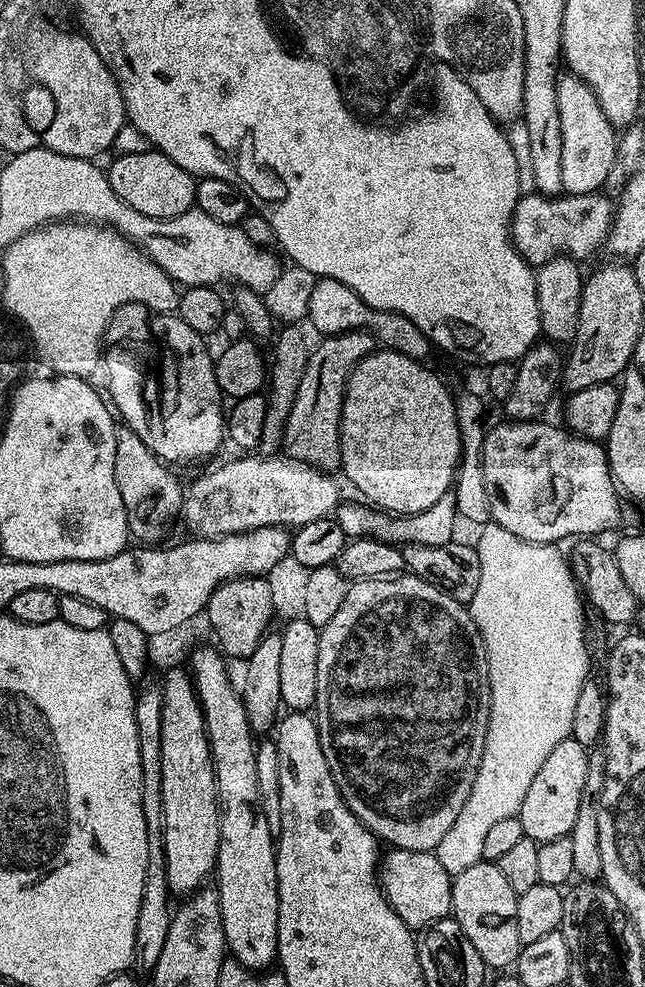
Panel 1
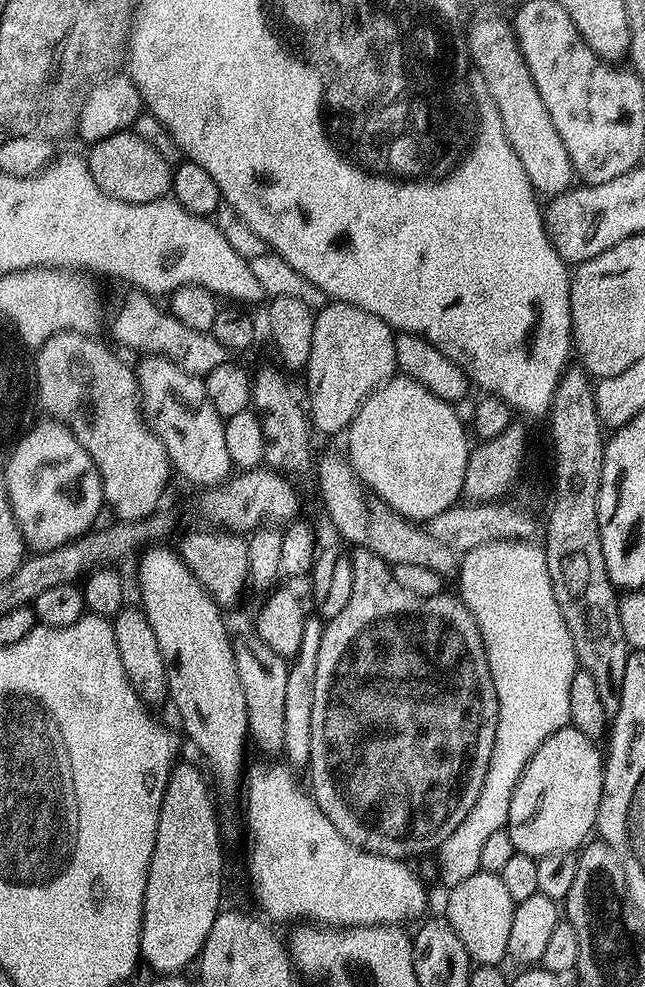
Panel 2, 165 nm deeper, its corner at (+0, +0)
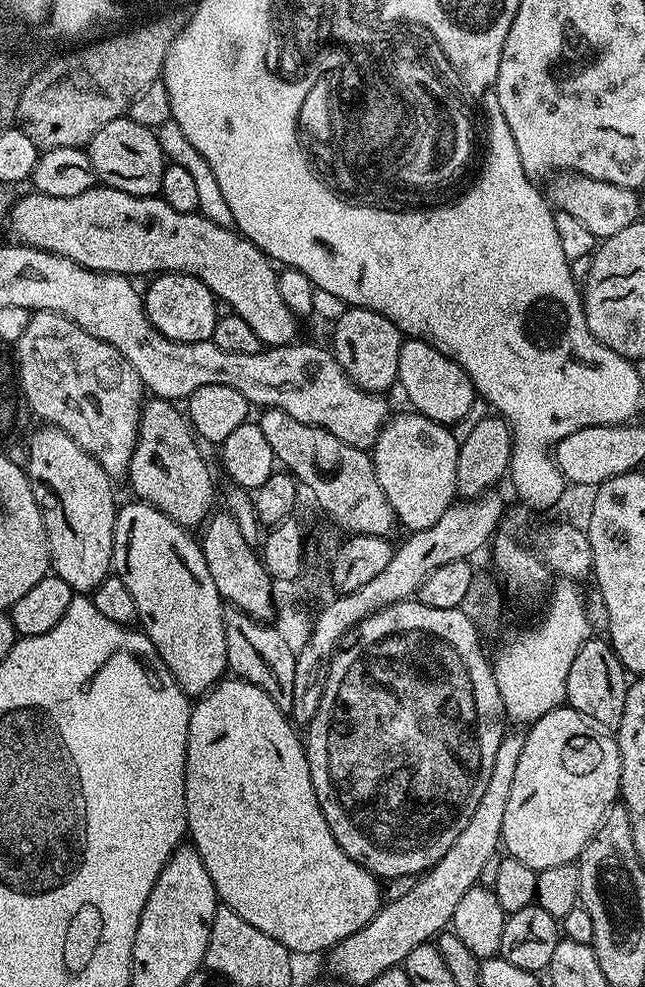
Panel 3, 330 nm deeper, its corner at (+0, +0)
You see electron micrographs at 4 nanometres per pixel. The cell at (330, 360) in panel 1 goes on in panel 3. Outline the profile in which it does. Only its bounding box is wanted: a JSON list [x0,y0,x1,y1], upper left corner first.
[330,307,402,393]

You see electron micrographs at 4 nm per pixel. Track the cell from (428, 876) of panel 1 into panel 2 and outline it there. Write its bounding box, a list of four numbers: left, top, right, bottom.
[242,763,428,928]

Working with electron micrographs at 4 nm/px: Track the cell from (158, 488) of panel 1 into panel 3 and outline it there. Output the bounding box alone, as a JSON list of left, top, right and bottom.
[14,311,146,478]

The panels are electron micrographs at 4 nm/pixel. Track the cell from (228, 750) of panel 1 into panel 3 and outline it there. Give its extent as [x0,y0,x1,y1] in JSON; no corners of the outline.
[112,503,229,698]

